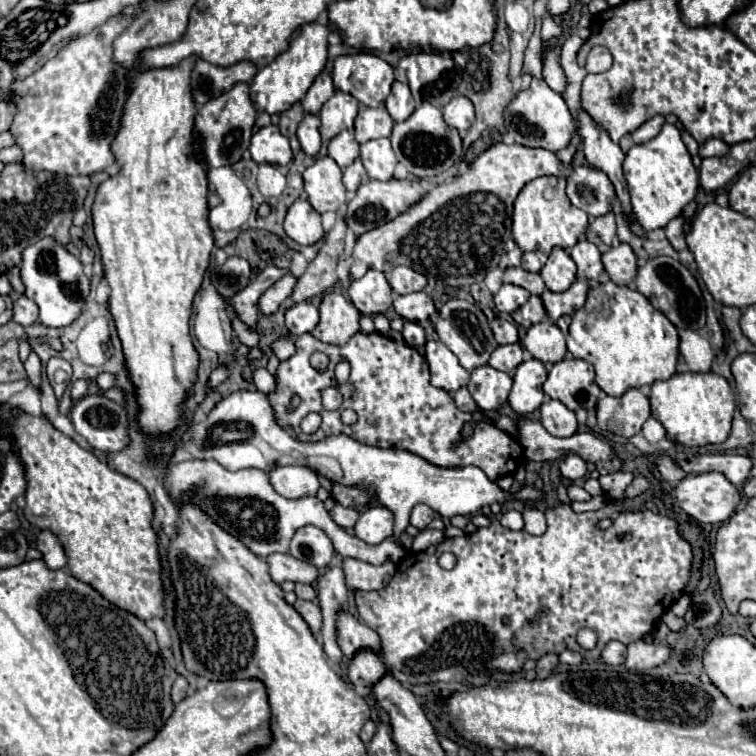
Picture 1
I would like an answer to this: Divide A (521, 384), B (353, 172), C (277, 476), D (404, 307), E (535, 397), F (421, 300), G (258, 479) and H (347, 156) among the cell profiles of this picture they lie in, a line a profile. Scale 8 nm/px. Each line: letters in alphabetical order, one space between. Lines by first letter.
A E
B
C
D F
G
H

